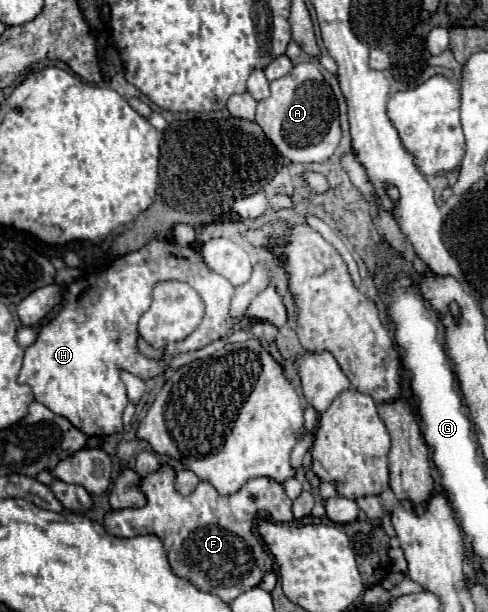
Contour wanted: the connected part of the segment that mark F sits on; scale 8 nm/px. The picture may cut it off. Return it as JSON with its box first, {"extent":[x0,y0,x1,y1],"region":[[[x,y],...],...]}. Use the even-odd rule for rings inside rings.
{"extent":[106,465,292,587],"region":[[[162,465],[158,471],[142,477],[140,491],[146,497],[146,505],[142,509],[122,509],[106,515],[106,529],[116,537],[132,537],[154,533],[162,539],[164,549],[168,553],[170,567],[176,575],[190,579],[196,587],[256,587],[264,573],[272,569],[274,559],[266,551],[262,539],[254,535],[254,525],[258,517],[268,517],[276,523],[290,523],[292,517],[292,501],[288,499],[284,487],[268,477],[250,479],[240,491],[232,495],[220,495],[210,483],[200,481],[190,495],[180,495],[176,491],[176,469],[170,465]]]}

